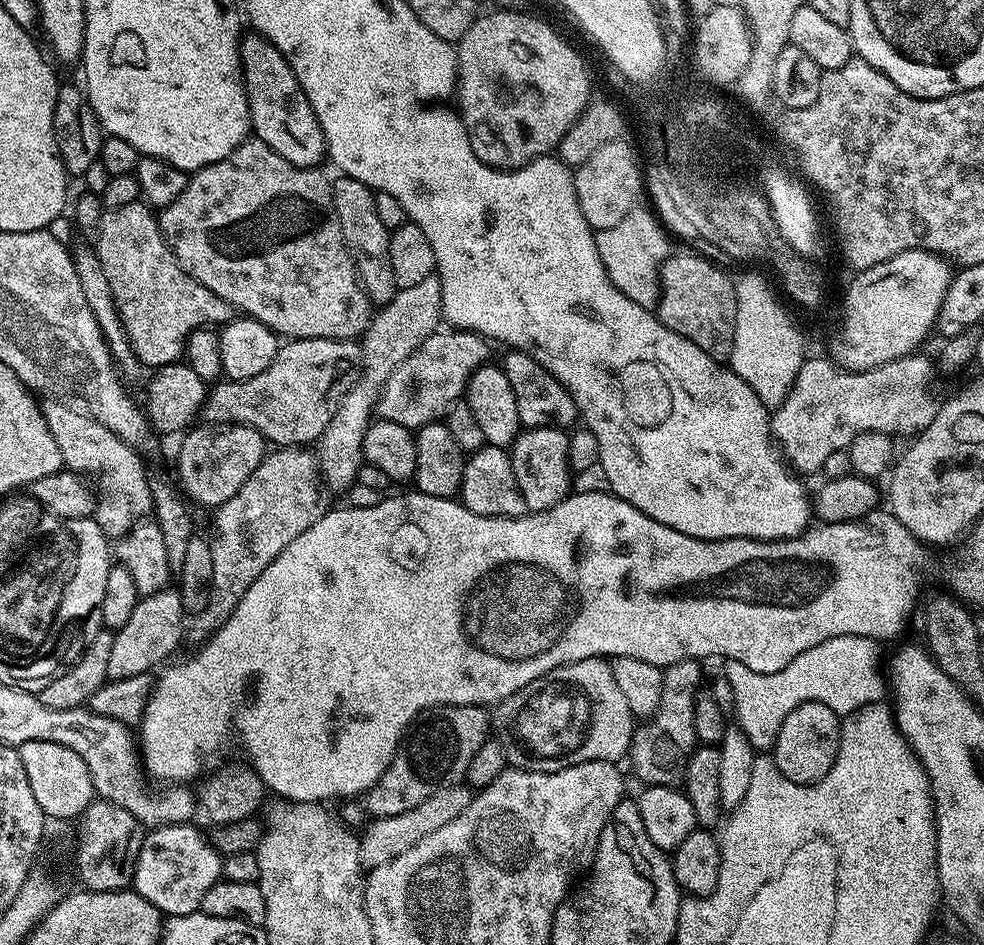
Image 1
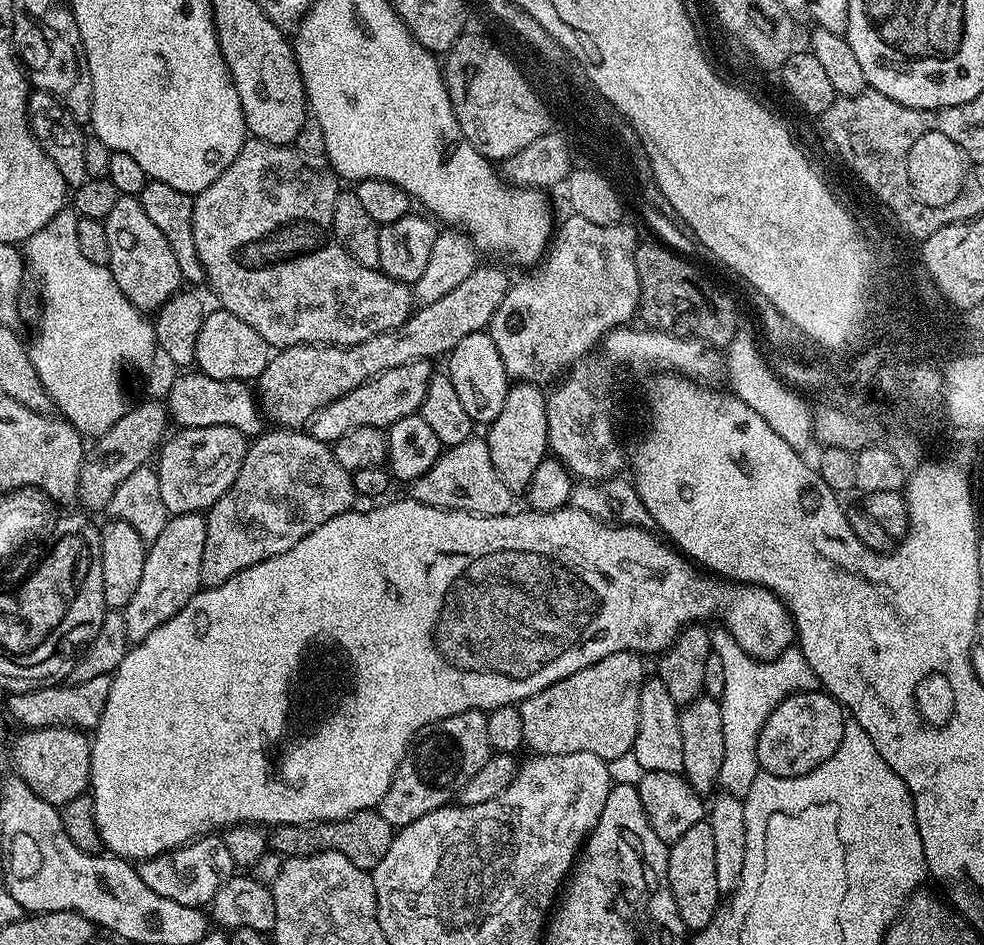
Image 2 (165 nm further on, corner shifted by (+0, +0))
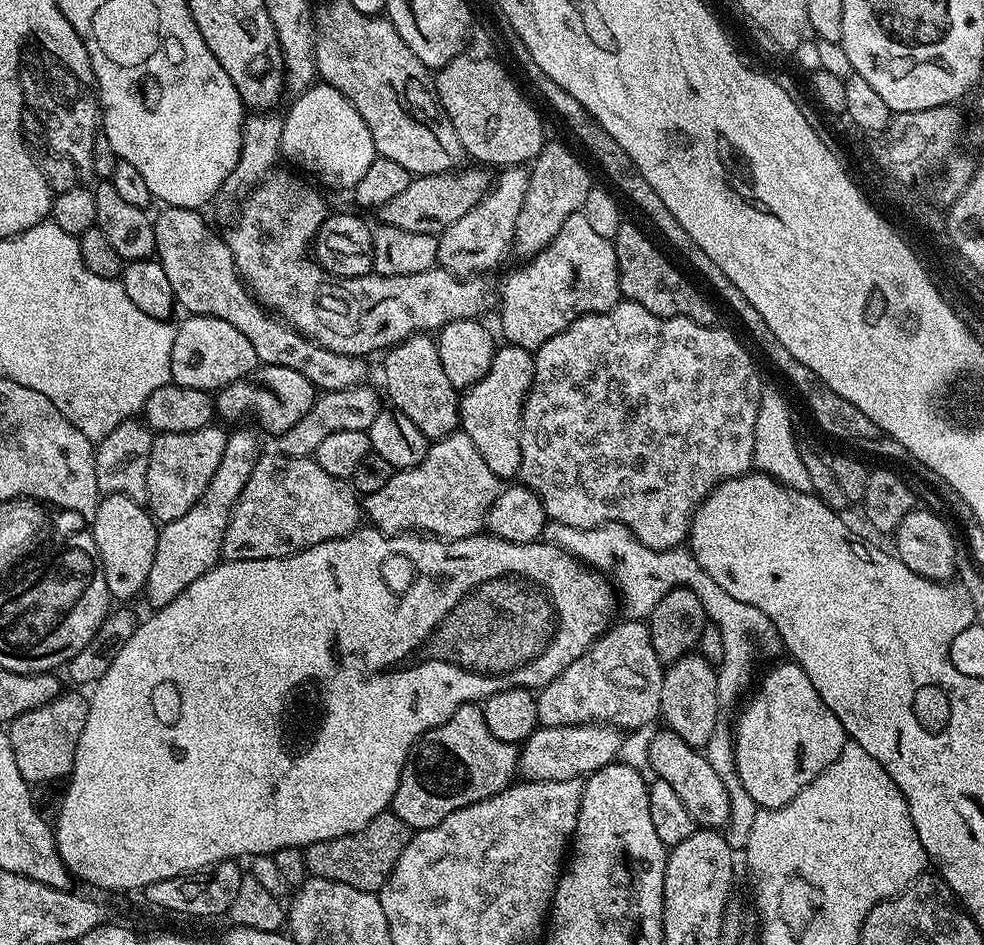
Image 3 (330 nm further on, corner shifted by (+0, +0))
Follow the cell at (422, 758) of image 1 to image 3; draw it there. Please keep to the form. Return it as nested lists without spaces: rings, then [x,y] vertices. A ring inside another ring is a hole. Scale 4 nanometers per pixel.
[[[479,703],[463,704],[446,722],[422,734],[413,744],[390,810],[402,818],[409,829],[438,826],[446,814],[497,796],[503,788],[509,787],[517,779],[519,762],[517,745],[502,742],[490,734],[483,707]]]

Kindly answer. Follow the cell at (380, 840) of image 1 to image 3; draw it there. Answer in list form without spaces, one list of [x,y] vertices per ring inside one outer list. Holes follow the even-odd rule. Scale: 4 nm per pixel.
[[[575,724],[574,726],[543,726],[528,735],[520,748],[518,772],[525,781],[566,782],[587,778],[608,764],[617,763],[619,747],[625,733],[612,724]]]

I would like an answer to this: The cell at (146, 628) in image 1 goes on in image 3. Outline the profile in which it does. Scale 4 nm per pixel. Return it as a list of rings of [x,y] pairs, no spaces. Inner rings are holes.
[[[233,431],[229,435],[226,450],[222,450],[222,462],[218,462],[218,470],[214,470],[214,478],[210,478],[210,486],[202,498],[198,498],[198,502],[194,502],[182,518],[167,521],[157,531],[154,566],[150,566],[150,578],[142,593],[143,599],[148,599],[149,609],[165,608],[178,598],[178,594],[182,594],[182,590],[186,590],[186,586],[190,586],[190,582],[221,563],[230,514],[262,455],[260,444],[256,441],[257,433],[252,432]]]

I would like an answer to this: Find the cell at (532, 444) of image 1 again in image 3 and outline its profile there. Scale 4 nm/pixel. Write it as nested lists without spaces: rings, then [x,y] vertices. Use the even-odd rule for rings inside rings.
[[[517,344],[497,347],[490,370],[474,386],[463,389],[460,398],[460,428],[474,442],[478,454],[501,482],[512,482],[520,475],[522,466],[522,414],[524,397],[534,378],[535,355]]]

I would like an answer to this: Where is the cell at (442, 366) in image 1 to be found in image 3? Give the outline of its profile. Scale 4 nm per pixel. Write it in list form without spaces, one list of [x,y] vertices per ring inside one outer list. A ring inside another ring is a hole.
[[[367,383],[359,384],[356,388],[346,390],[334,390],[317,395],[314,406],[290,430],[286,430],[278,437],[279,451],[286,456],[310,456],[315,457],[318,445],[330,434],[338,434],[342,430],[358,430],[367,432],[368,427],[378,418],[382,411],[380,404],[381,393],[368,388]]]

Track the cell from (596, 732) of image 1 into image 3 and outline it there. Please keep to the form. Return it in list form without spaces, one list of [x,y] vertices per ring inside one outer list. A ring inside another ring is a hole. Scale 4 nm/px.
[[[627,618],[621,621],[605,630],[558,678],[539,689],[536,705],[543,727],[612,724],[621,730],[635,730],[651,725],[652,719],[660,716],[665,665],[654,654],[647,623]]]

